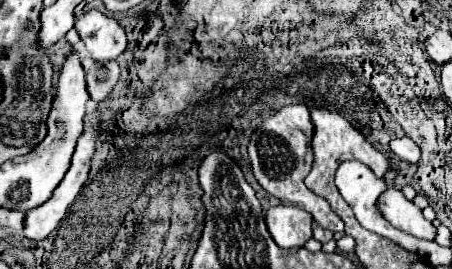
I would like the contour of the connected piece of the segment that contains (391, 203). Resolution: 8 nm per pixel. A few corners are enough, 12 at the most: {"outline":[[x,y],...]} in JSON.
{"outline":[[396,187],[376,205],[382,217],[412,237],[434,241],[436,227]]}

